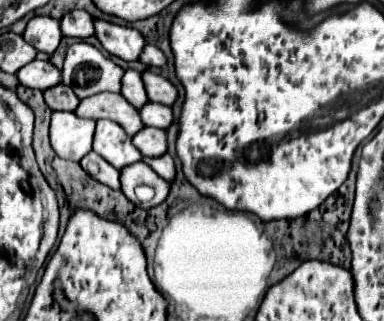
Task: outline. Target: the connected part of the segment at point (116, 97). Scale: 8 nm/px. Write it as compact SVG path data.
M100 93L88 99L82 99L74 113L78 117L88 117L88 119L112 119L130 137L136 135L136 131L144 129L140 111L134 109L120 93Z

